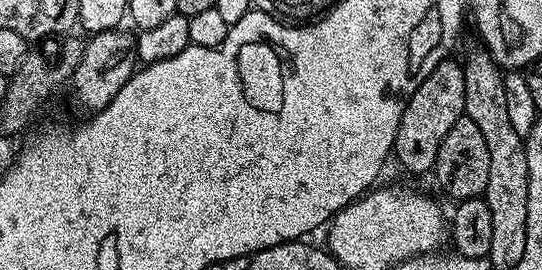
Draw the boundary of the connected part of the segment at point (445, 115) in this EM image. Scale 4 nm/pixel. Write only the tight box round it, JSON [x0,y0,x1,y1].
[393,59,466,174]

